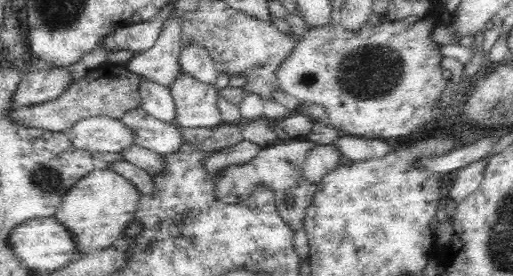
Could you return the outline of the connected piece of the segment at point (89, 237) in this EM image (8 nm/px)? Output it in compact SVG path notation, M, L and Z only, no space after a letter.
M97 166L65 192L54 218L72 234L76 249L81 255L93 254L111 247L113 242L122 236L123 230L134 220L140 196L141 192L129 179L123 178L123 175L110 168Z

